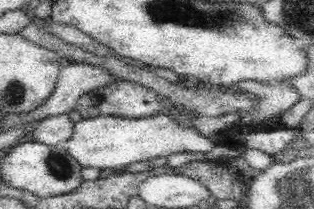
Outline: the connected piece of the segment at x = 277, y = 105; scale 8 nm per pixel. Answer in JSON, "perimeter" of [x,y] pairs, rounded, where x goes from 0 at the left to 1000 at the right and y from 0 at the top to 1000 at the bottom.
{"perimeter":[[[764,388],[758,426],[815,469],[812,512],[768,550],[768,598],[825,593],[876,565],[949,483],[949,440],[908,397]]]}

